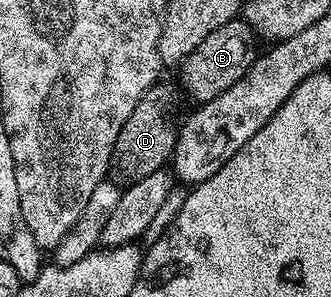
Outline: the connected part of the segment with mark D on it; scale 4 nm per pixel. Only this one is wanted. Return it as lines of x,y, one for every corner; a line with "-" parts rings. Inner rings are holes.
164,80
154,82
153,87
141,97
139,104
135,104
135,112
127,116
127,124
119,128
119,136
113,145
108,165
113,182
126,188
162,169
172,159
179,127
176,121
173,123
177,94
179,98
178,87
174,83
173,86

